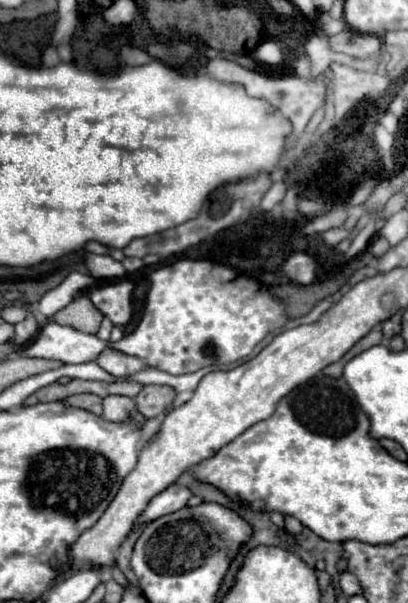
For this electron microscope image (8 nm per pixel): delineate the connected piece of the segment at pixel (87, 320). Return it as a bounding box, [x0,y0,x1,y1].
[53,296,103,334]

